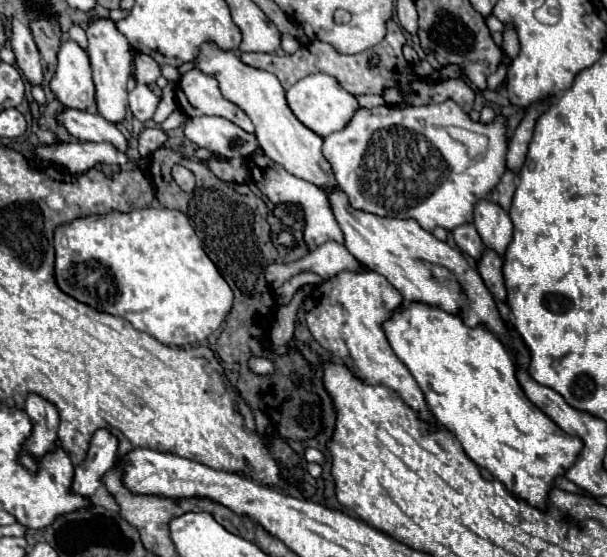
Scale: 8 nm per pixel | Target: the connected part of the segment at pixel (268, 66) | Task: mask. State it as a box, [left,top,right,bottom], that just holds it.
[240,19,474,113]

